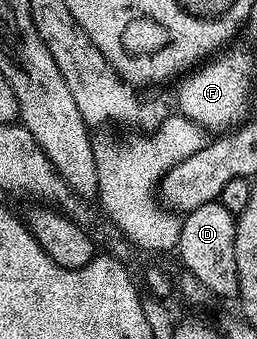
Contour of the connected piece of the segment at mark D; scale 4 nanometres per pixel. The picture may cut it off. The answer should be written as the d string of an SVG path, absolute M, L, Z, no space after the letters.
M219 200L206 202L198 210L190 210L180 221L180 240L178 253L185 264L187 275L198 278L205 293L216 296L239 297L238 262L234 262L234 234L236 217L222 206Z

